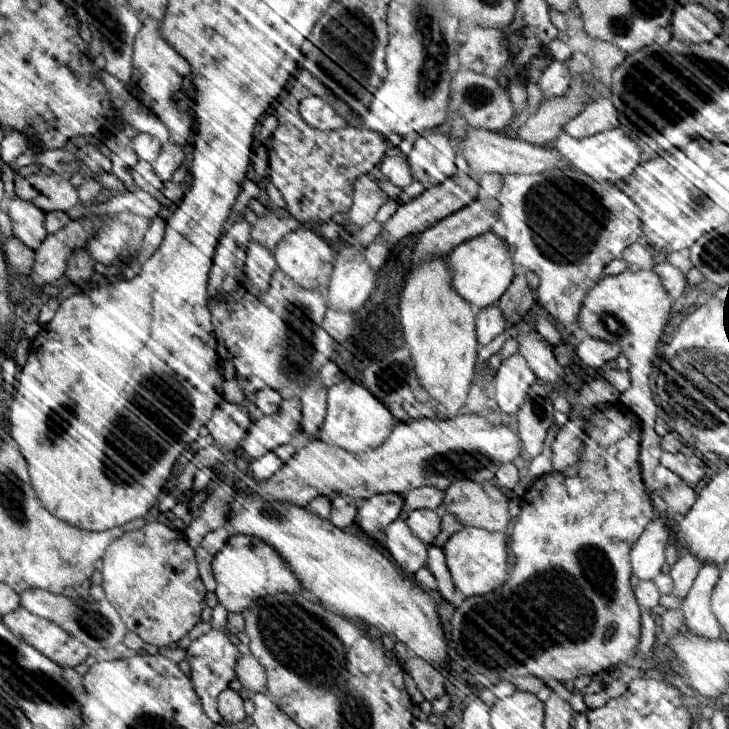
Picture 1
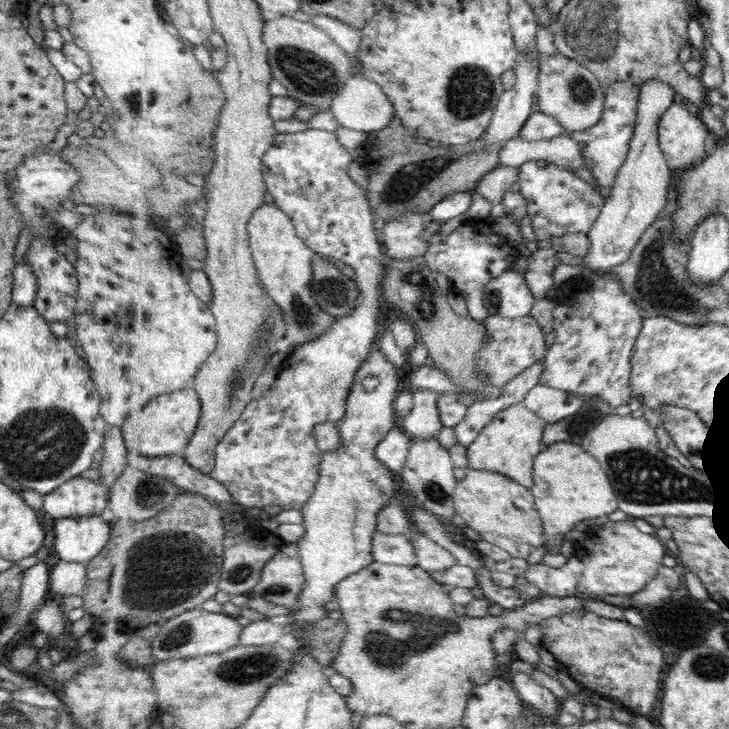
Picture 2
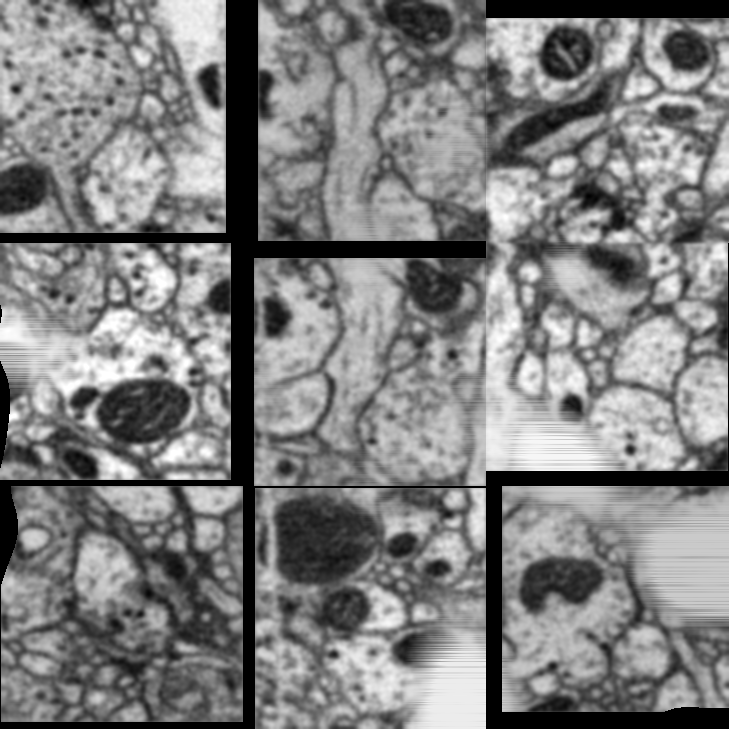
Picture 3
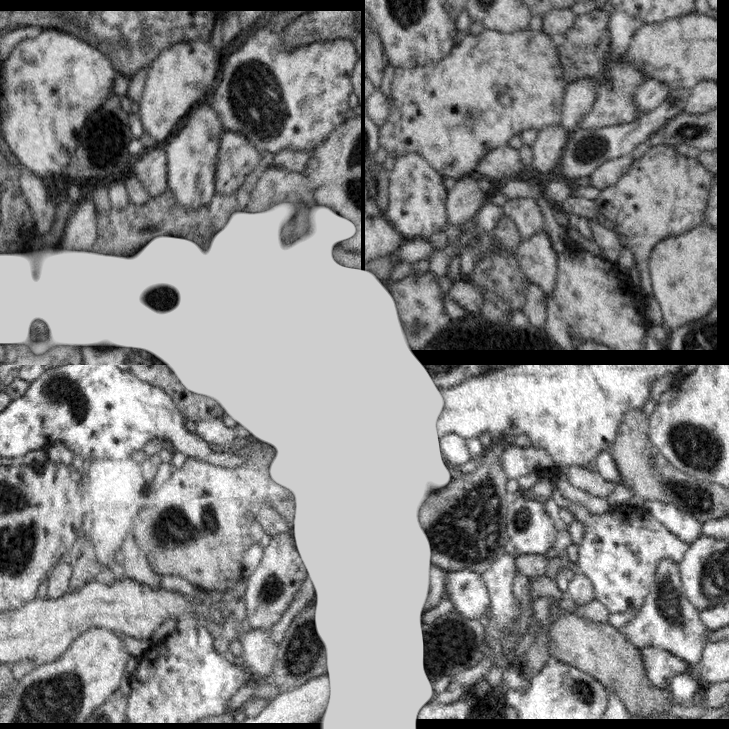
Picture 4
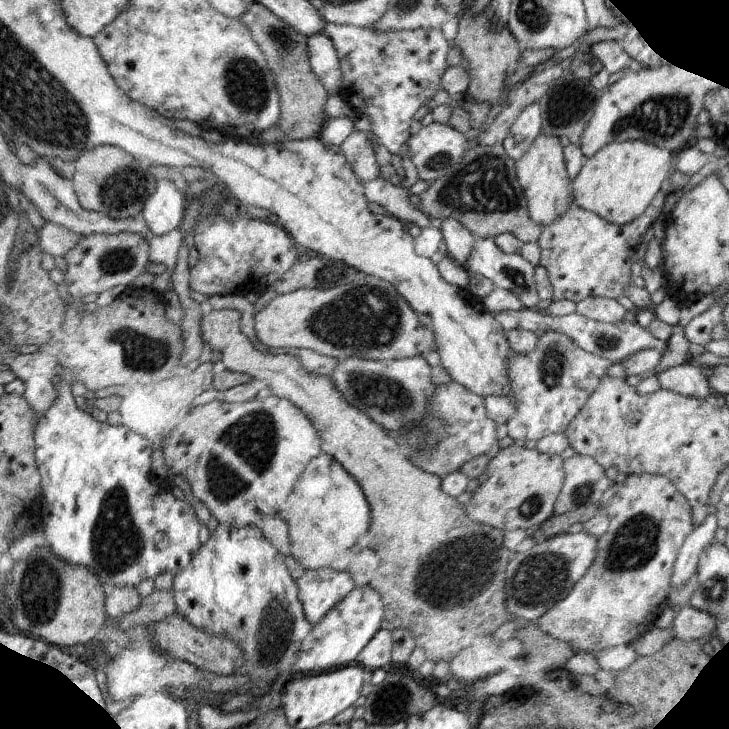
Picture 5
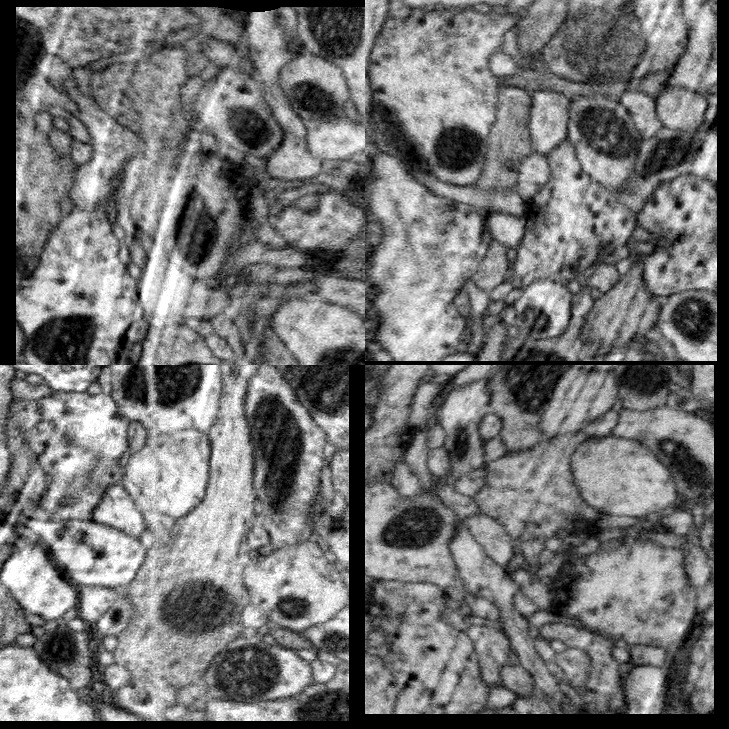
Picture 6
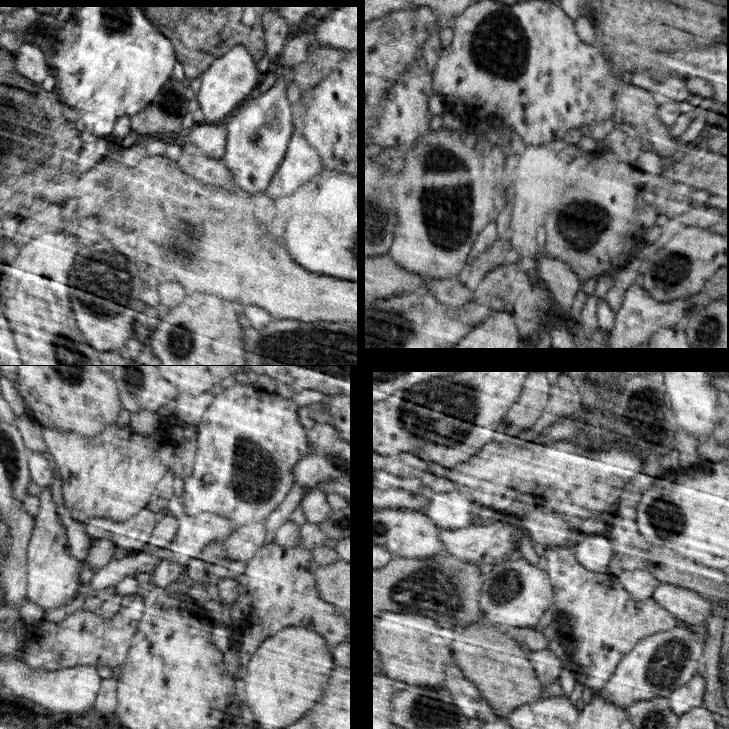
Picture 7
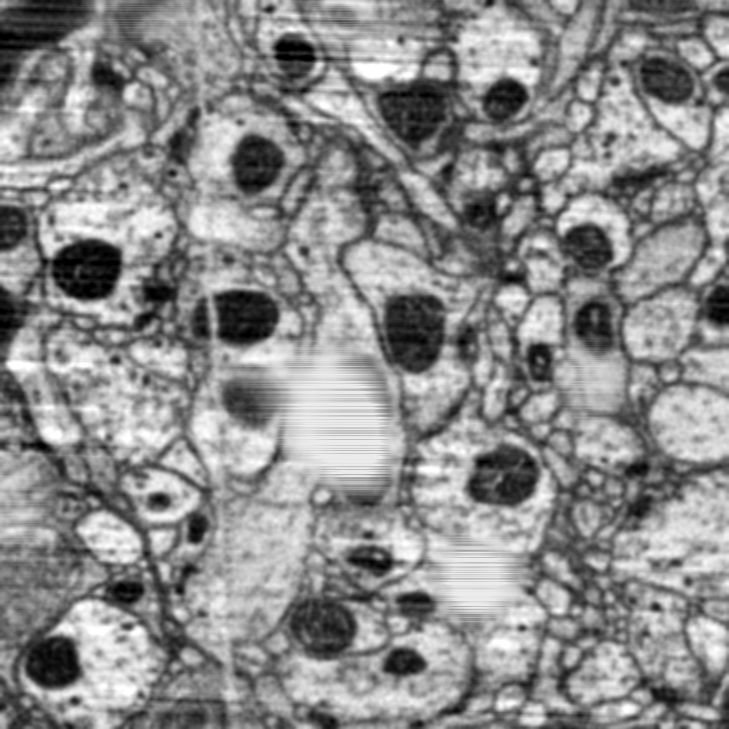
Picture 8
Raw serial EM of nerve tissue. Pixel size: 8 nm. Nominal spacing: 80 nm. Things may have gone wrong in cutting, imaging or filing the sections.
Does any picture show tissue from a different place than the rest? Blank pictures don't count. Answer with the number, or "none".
1

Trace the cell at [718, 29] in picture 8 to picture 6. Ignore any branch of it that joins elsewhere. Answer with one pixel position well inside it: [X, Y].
[677, 109]

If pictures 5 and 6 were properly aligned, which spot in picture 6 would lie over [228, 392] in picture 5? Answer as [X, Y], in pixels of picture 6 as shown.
[213, 337]

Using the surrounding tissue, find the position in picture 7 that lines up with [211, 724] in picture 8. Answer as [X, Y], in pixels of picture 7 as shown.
[24, 168]

